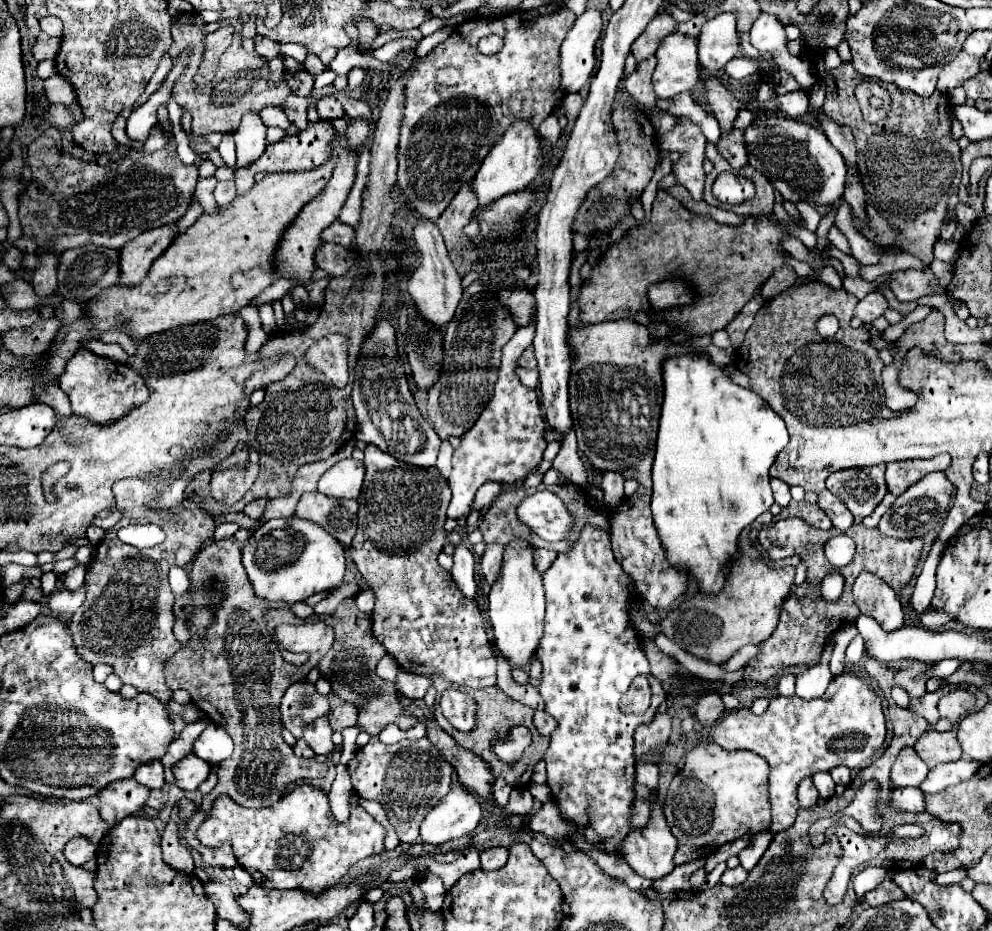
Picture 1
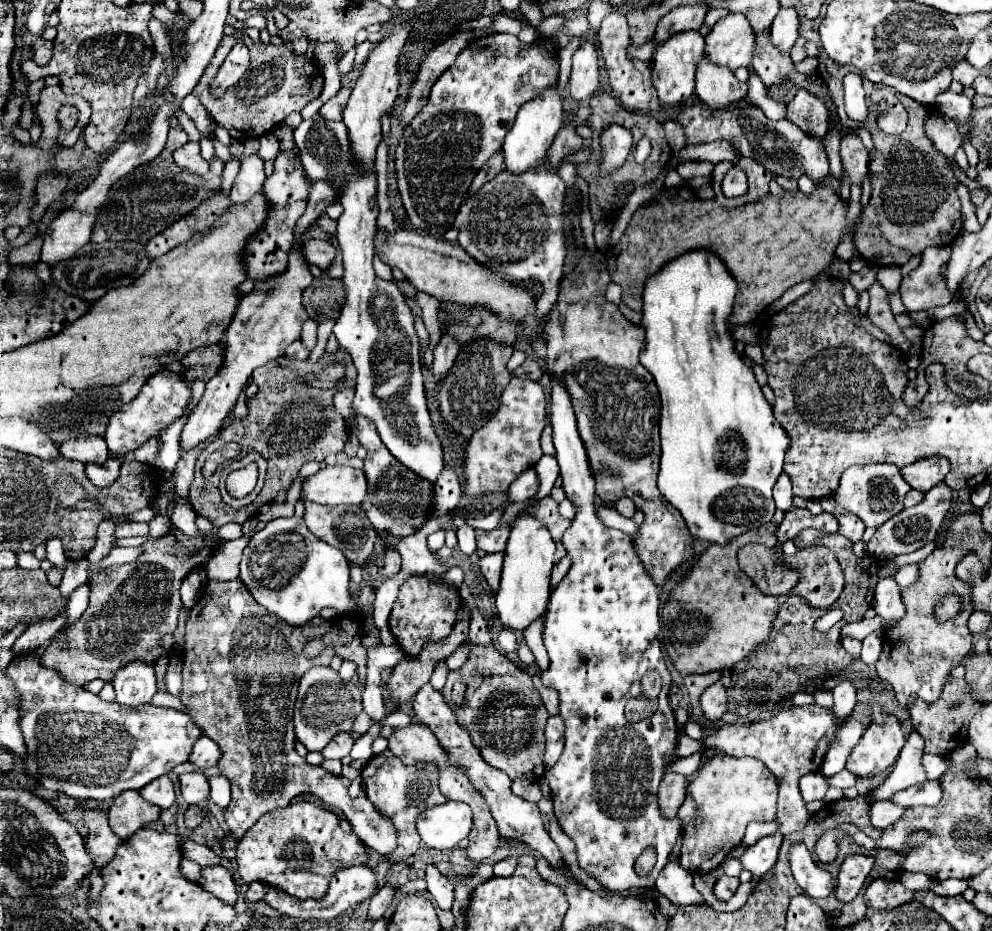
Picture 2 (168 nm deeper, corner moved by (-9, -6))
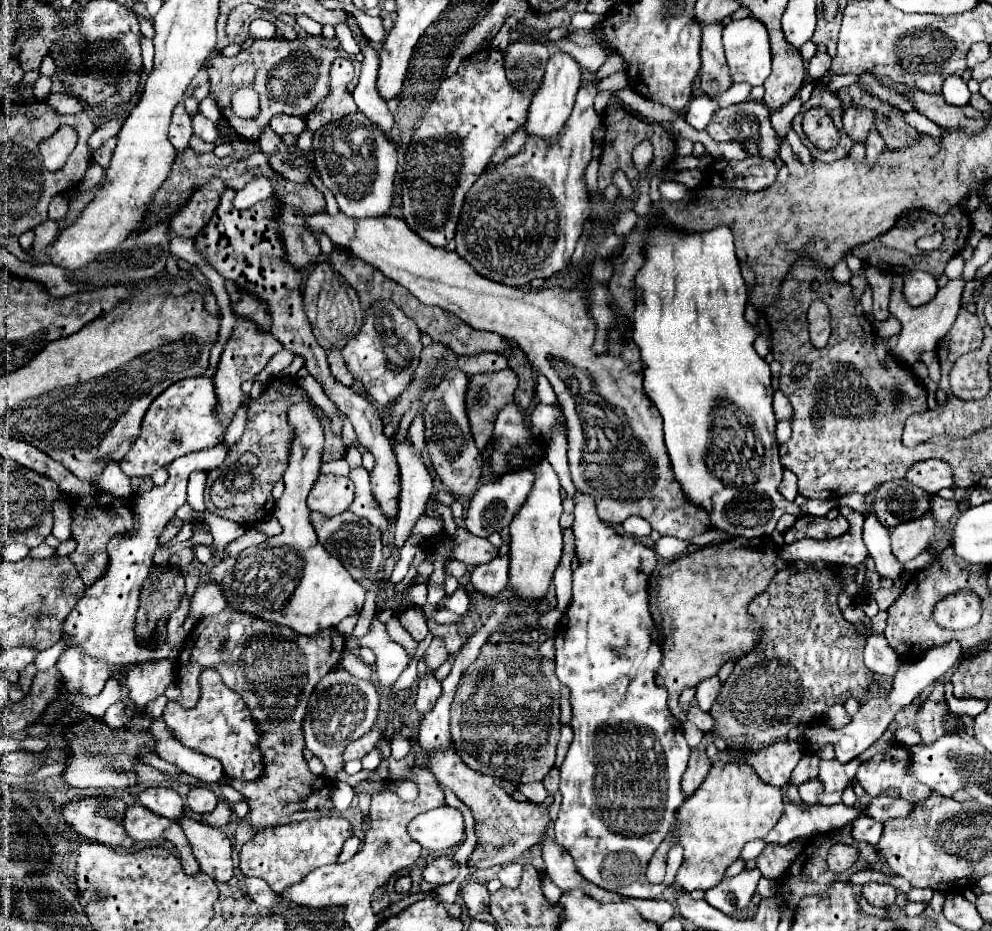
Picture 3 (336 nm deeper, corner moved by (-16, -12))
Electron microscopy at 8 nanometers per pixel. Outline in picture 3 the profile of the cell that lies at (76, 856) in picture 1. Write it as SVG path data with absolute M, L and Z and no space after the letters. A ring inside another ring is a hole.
M80 799L64 805L62 815L80 835L116 849L134 845L122 827L124 811L126 803L120 799Z

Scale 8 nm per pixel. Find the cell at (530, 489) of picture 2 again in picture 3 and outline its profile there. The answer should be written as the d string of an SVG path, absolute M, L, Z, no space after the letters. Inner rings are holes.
M518 469L516 473L508 473L508 477L500 477L500 481L482 485L470 501L470 509L466 513L466 529L472 535L488 537L490 533L500 532L508 527L512 517L526 503L528 495L532 491L532 485L534 485L534 473L530 469Z

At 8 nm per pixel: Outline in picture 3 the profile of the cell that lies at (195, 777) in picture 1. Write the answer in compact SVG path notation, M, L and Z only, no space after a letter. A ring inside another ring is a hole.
M194 785L194 787L190 787L186 801L188 801L188 807L194 813L204 815L204 813L210 813L216 807L218 797L214 795L214 791L208 785Z

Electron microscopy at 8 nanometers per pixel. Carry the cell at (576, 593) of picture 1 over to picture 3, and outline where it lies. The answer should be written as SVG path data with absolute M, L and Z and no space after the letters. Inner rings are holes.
M576 491L574 495L574 525L572 525L572 531L574 531L574 537L576 537L576 555L578 555L578 561L580 561L580 567L574 571L574 591L572 591L572 603L570 607L566 609L564 613L564 619L560 619L558 627L556 627L556 637L554 637L554 647L556 647L556 675L558 675L558 681L562 685L566 685L570 689L570 701L572 701L572 721L570 721L570 727L574 731L574 741L568 749L568 755L560 767L560 793L562 793L562 807L560 807L560 815L558 815L558 821L554 823L554 841L558 845L562 845L574 859L574 865L578 869L578 873L588 879L590 883L602 887L602 889L608 889L608 891L614 891L614 893L620 893L624 897L638 897L638 899L660 899L666 891L668 885L674 883L674 875L676 875L676 869L680 867L682 863L682 855L680 855L680 847L676 847L676 855L670 855L668 857L668 877L664 881L664 885L650 885L646 881L646 865L652 857L652 853L658 849L658 845L672 833L676 831L676 813L680 809L680 805L684 803L684 797L680 793L680 777L686 769L686 763L688 763L688 755L690 755L690 747L684 739L684 733L682 733L682 723L678 723L678 719L670 713L668 705L666 705L666 699L668 699L668 691L664 687L656 687L654 683L654 675L650 669L644 667L644 659L646 659L646 653L648 649L652 647L654 643L654 619L652 619L652 613L650 613L650 605L648 605L648 581L650 581L650 575L654 573L656 565L658 565L658 557L656 553L644 545L642 541L638 541L636 537L632 535L618 535L616 529L608 523L604 523L598 513L596 513L596 503L590 495L584 495L580 491Z

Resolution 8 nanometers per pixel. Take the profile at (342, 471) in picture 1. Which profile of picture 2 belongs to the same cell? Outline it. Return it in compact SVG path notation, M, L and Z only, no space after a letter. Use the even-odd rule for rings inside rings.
M321 467L315 475L305 479L301 496L303 501L313 501L321 505L359 505L365 499L365 491L367 491L367 479L365 479L363 469Z

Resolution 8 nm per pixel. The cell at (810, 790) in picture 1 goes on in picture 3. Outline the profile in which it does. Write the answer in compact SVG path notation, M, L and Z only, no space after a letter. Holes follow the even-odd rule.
M810 779L810 781L802 783L798 787L798 791L800 791L800 797L802 797L804 803L814 805L814 803L818 803L818 797L824 793L824 785L822 785L820 779Z

